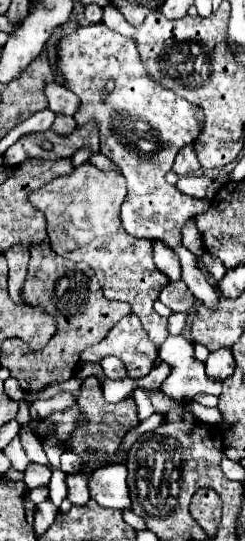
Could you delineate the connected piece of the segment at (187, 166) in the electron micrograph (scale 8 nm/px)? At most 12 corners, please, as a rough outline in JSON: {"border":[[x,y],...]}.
{"border":[[187,145],[177,155],[173,171],[183,177],[199,169],[195,147]]}

